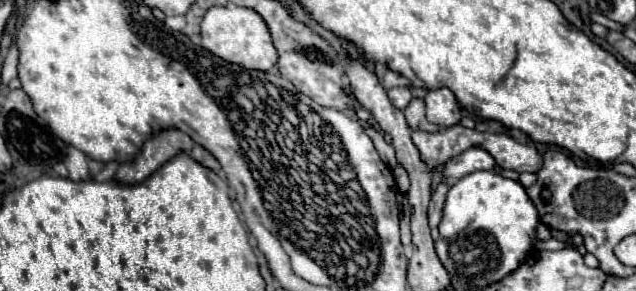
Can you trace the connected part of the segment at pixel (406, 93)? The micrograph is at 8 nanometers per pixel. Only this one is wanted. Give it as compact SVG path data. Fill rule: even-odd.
M395 87L395 89L389 89L387 93L389 93L391 103L395 107L399 107L399 109L405 109L409 105L409 101L411 101L411 91L407 87Z

